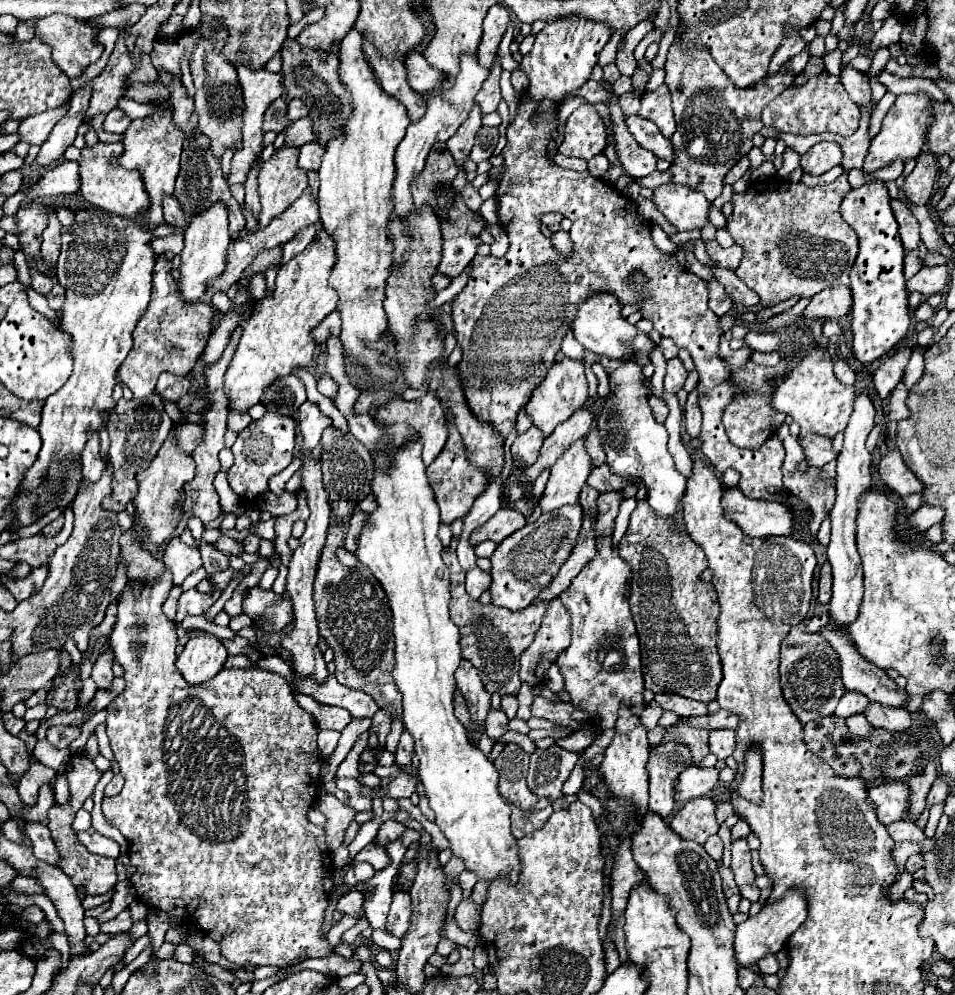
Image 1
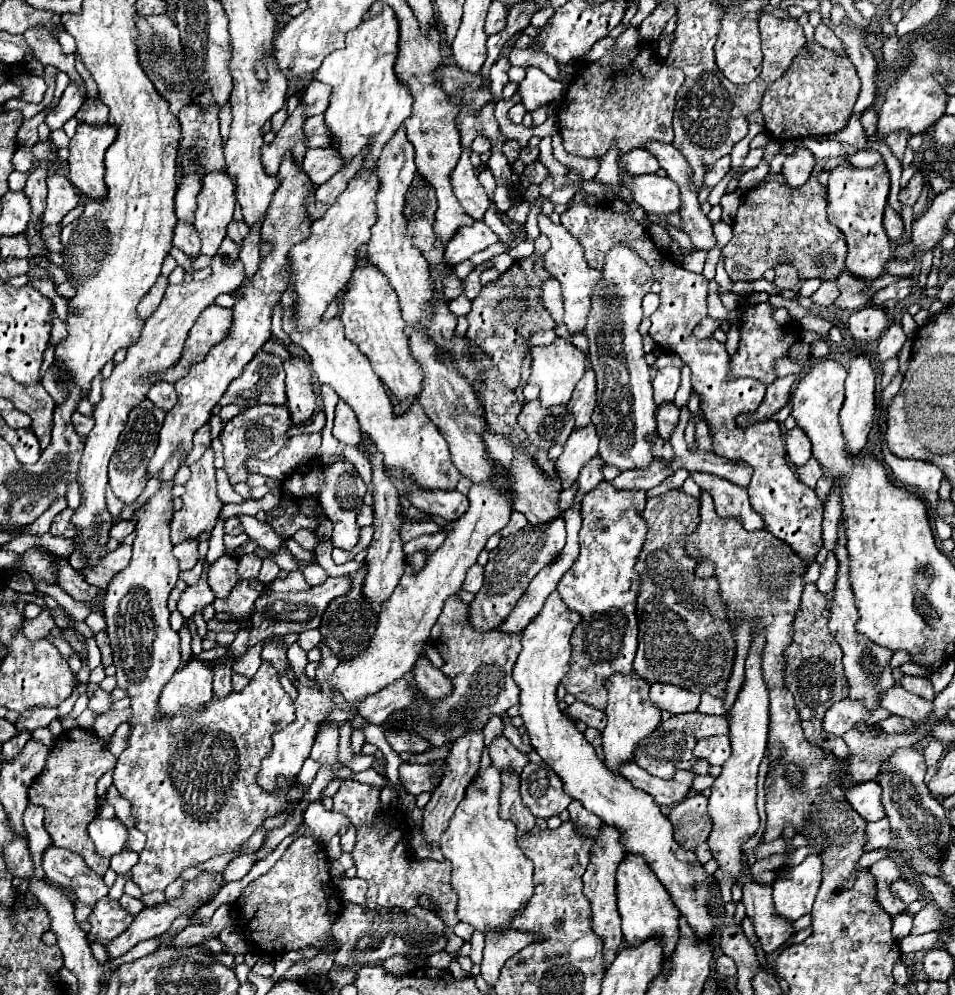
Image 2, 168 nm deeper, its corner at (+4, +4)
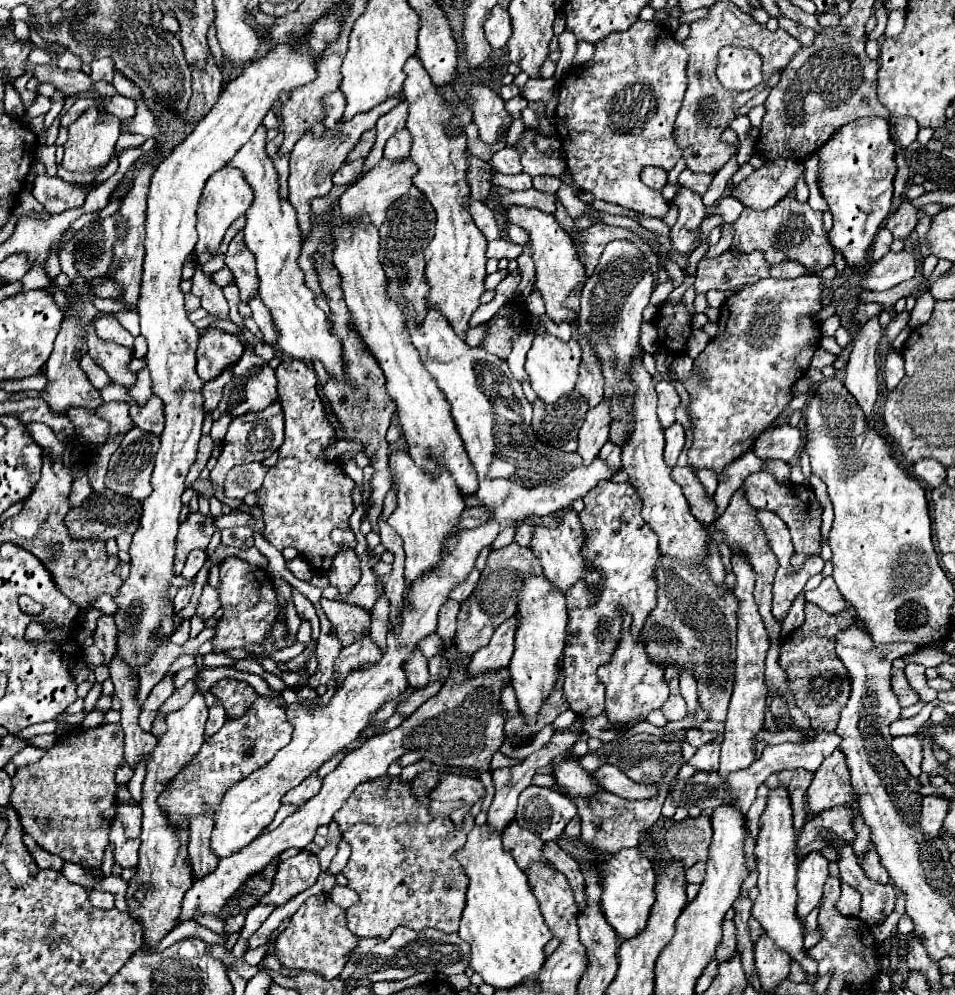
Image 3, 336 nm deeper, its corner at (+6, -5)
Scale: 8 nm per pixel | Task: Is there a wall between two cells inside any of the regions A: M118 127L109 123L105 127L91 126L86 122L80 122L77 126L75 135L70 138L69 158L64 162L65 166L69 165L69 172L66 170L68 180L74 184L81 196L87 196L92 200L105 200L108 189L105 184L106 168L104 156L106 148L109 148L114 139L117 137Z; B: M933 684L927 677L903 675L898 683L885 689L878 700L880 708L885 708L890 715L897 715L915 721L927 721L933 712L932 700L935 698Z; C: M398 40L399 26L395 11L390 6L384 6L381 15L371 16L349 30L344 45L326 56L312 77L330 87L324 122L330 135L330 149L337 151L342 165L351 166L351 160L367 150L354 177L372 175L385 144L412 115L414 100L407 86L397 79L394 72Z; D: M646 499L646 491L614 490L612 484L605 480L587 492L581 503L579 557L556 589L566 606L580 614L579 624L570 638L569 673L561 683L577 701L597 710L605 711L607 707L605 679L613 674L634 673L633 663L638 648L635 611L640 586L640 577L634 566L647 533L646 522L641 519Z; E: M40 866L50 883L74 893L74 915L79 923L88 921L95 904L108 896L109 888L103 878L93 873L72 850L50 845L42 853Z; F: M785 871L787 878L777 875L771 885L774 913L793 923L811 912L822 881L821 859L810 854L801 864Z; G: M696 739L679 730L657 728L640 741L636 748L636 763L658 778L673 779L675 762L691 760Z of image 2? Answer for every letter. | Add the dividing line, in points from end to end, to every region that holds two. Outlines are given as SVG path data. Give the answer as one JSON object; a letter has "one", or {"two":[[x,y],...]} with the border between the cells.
{"A":"one","B":{"two":[[898,683],[906,690],[920,695],[931,702]]},"C":"one","D":"one","E":"one","F":"one","G":"one"}

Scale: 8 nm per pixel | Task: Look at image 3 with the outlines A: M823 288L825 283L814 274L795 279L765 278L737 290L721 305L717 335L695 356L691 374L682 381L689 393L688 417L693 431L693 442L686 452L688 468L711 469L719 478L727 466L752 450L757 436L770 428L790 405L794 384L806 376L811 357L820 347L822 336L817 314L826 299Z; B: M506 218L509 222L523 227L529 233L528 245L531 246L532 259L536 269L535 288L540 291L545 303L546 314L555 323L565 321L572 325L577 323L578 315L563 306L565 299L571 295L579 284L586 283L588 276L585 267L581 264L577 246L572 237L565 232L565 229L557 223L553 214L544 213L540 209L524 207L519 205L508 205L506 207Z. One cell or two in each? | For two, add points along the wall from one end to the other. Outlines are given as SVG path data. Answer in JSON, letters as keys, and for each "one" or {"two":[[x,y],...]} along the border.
{"A":"one","B":"one"}

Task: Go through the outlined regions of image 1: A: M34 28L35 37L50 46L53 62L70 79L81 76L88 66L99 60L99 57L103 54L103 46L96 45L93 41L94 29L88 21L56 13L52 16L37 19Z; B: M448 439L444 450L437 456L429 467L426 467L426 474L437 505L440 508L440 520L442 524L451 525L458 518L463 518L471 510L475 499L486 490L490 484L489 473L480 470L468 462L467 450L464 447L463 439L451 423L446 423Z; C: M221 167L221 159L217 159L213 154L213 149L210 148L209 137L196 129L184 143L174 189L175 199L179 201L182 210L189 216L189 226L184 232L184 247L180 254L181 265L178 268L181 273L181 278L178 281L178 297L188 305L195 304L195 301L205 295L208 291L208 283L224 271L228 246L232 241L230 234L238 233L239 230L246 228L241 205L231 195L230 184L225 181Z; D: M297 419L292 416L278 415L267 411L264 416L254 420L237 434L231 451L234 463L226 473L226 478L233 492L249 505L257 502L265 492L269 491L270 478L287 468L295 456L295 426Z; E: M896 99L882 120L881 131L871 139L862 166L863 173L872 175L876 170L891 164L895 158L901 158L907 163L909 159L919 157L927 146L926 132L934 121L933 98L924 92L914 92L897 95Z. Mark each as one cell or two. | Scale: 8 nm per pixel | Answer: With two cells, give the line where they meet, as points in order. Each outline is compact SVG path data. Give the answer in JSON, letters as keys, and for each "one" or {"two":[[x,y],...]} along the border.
{"A":"one","B":"one","C":{"two":[[189,216],[220,201],[227,209],[227,226],[230,233]]},"D":"one","E":"one"}

